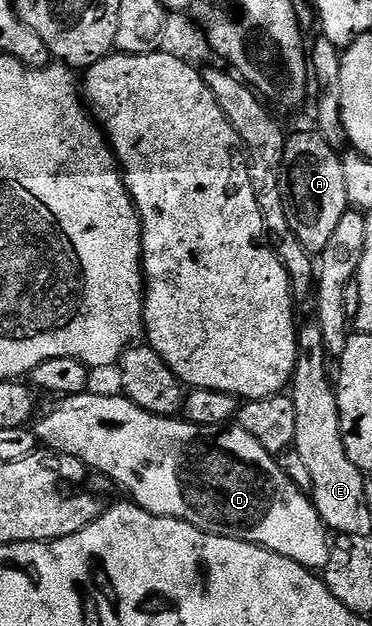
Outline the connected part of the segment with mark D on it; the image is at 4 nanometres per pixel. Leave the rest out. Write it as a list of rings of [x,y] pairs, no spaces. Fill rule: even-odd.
[[[90,390],[79,394],[78,396],[70,396],[61,398],[56,401],[57,404],[41,421],[38,419],[37,436],[42,440],[44,447],[51,452],[62,452],[64,456],[71,458],[79,458],[85,464],[85,467],[94,473],[102,472],[109,480],[114,480],[121,488],[126,488],[130,492],[132,503],[138,504],[143,510],[147,510],[156,516],[170,516],[176,520],[187,522],[191,526],[195,526],[199,530],[209,532],[212,536],[226,536],[232,540],[242,540],[248,544],[257,544],[260,548],[271,550],[275,554],[279,554],[283,558],[291,558],[295,562],[299,562],[304,568],[310,570],[321,570],[329,564],[331,554],[329,554],[330,533],[327,531],[325,524],[321,521],[321,515],[317,513],[317,507],[313,505],[312,499],[299,486],[295,486],[295,482],[289,477],[284,470],[281,469],[278,457],[273,456],[267,450],[263,450],[263,446],[259,446],[259,442],[255,442],[255,438],[251,438],[251,434],[247,434],[247,430],[243,430],[240,426],[226,426],[219,428],[200,428],[189,423],[184,418],[170,418],[167,416],[156,416],[147,410],[143,410],[139,406],[135,406],[135,402],[131,402],[124,394],[116,394],[117,396],[96,396],[96,391]]]

